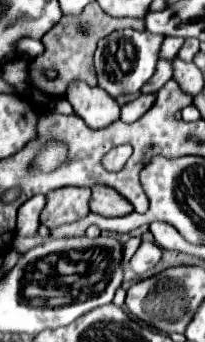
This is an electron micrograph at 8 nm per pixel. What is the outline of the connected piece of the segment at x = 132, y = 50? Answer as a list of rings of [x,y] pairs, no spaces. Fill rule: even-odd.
[[[123,29],[113,31],[111,35],[103,37],[97,43],[95,51],[95,71],[99,87],[105,89],[111,97],[119,97],[121,93],[139,93],[141,87],[153,77],[155,65],[159,59],[163,35],[155,35],[149,31],[135,31],[135,29]]]

